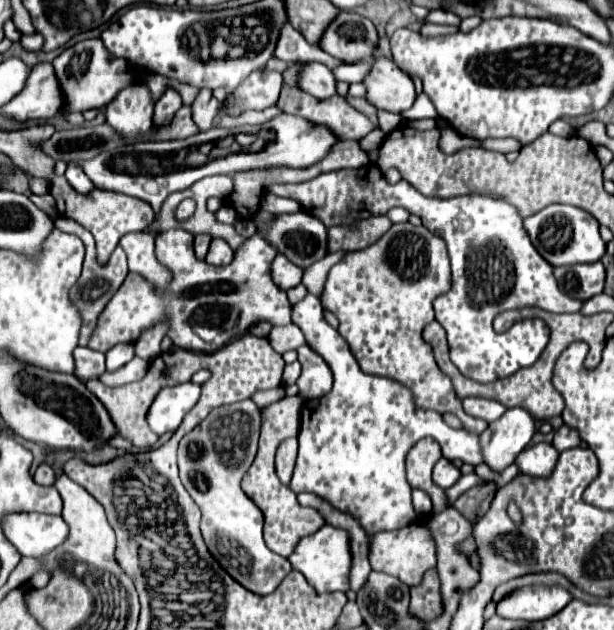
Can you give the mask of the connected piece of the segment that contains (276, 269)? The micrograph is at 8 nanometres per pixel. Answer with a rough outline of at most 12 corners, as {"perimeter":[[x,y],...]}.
{"perimeter":[[278,253],[272,279],[288,291],[302,281],[303,269]]}

